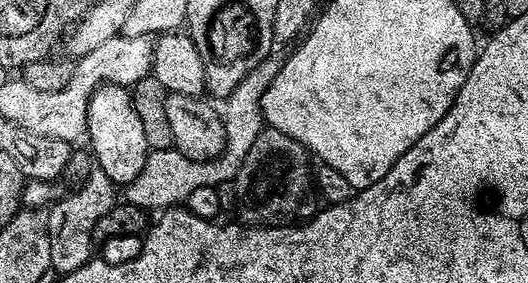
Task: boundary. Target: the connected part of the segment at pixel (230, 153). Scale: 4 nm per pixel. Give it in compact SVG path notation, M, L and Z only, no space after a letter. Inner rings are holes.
M270 55L267 60L260 62L260 66L256 66L256 70L252 70L242 79L230 96L225 97L226 145L219 156L211 160L193 160L175 152L173 148L166 148L163 152L150 152L144 162L144 170L136 174L131 184L125 185L125 203L135 204L143 210L165 210L181 205L188 198L188 194L192 194L192 190L200 186L216 188L220 182L233 181L244 158L248 158L248 150L252 150L252 142L256 142L256 138L262 133L262 99L268 86L272 86L272 78L276 78L280 69L282 60L277 55Z

